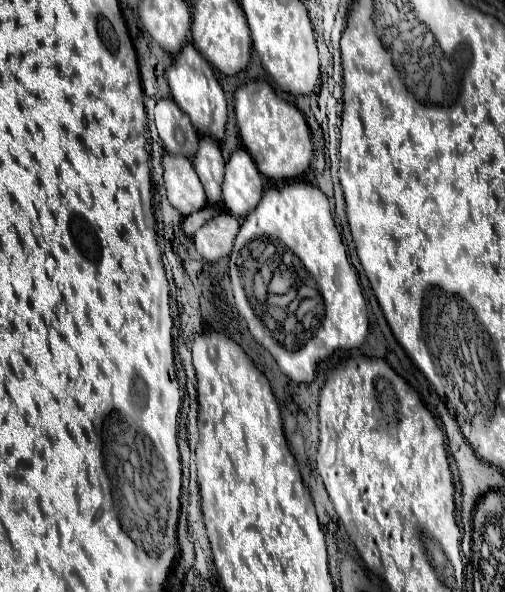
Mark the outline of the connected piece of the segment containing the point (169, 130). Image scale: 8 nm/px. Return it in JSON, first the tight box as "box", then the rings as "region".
{"box":[154,98,200,158],"region":[[[172,98],[158,100],[154,108],[154,120],[168,154],[182,154],[186,158],[192,158],[196,154],[200,134],[196,128],[192,128],[188,116],[176,108],[176,102]]]}

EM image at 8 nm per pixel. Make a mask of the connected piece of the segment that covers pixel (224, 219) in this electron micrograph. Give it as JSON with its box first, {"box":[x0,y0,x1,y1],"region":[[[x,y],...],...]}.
{"box":[194,212,240,262],"region":[[[222,212],[210,218],[194,234],[194,244],[196,244],[198,254],[208,262],[226,258],[232,252],[238,228],[240,228],[240,222],[230,212]]]}

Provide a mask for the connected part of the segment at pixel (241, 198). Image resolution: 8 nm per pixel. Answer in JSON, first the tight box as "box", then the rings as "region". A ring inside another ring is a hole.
{"box":[222,148,264,218],"region":[[[244,148],[236,150],[226,162],[226,176],[222,182],[222,200],[226,210],[236,218],[244,218],[260,202],[264,192],[262,176]]]}

